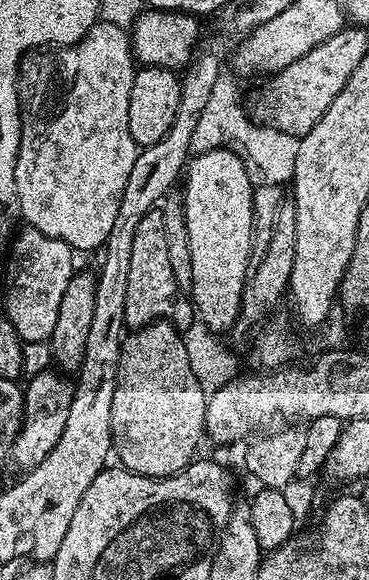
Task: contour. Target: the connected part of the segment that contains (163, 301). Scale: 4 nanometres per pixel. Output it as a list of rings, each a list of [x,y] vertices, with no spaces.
[[[163,209],[146,212],[134,232],[134,245],[130,251],[130,272],[126,287],[125,327],[139,328],[150,322],[171,322],[177,328],[185,328],[194,322],[194,307],[189,295],[174,280],[174,268],[170,268],[170,252],[166,249],[166,224]]]

